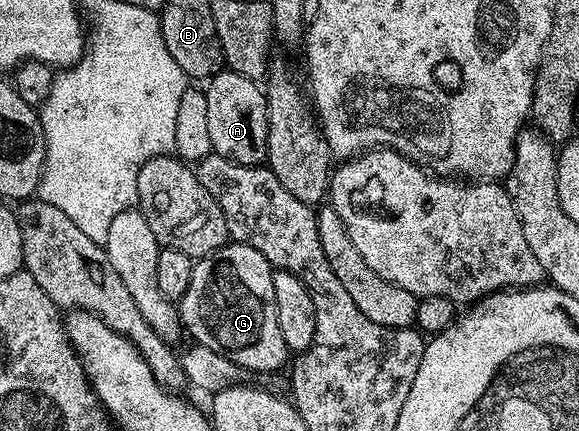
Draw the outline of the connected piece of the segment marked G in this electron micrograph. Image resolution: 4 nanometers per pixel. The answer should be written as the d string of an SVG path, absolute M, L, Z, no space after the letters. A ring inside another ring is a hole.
M229 241L222 248L218 248L212 254L207 254L205 258L199 259L192 267L192 275L190 276L190 288L186 288L186 292L178 299L178 309L180 311L180 320L185 331L192 333L191 341L193 343L205 346L206 348L214 348L222 356L226 356L230 360L234 360L234 364L241 366L245 372L255 372L260 366L268 366L273 372L280 372L289 365L290 351L286 340L282 340L282 331L278 328L278 312L274 308L274 280L272 275L274 268L266 260L266 256L262 256L262 252L258 252L258 248L250 248L241 242Z

